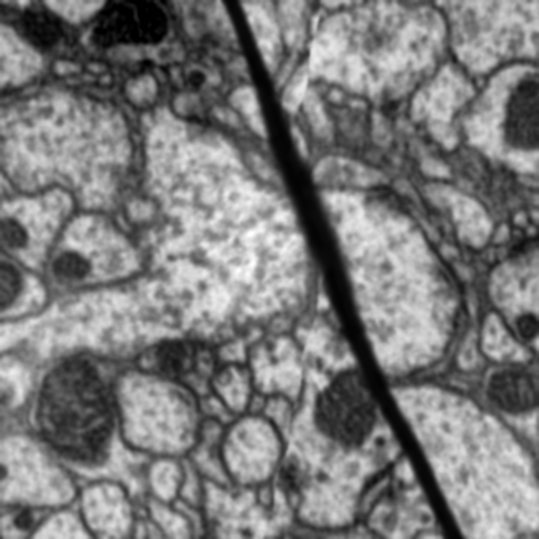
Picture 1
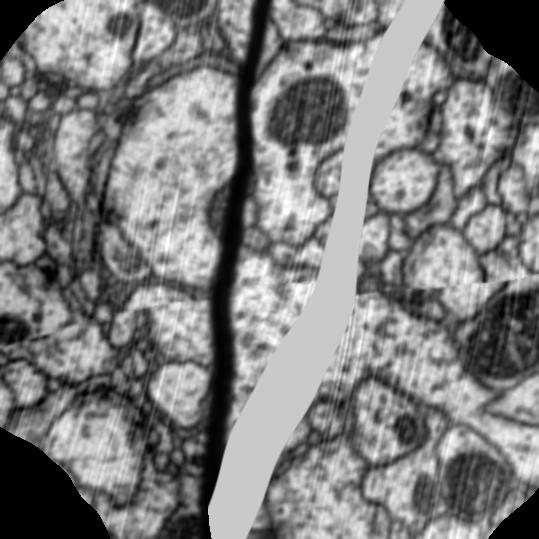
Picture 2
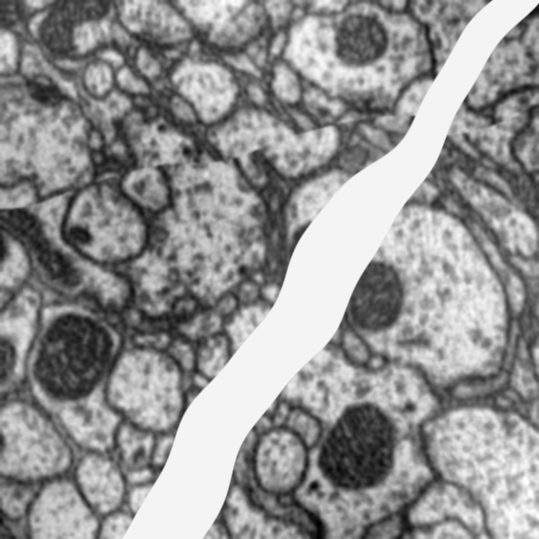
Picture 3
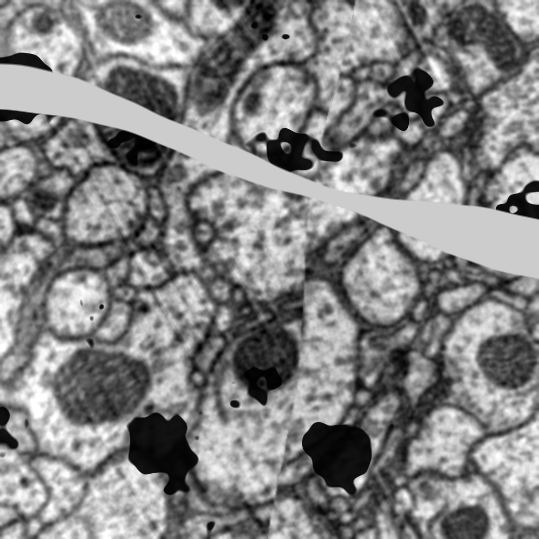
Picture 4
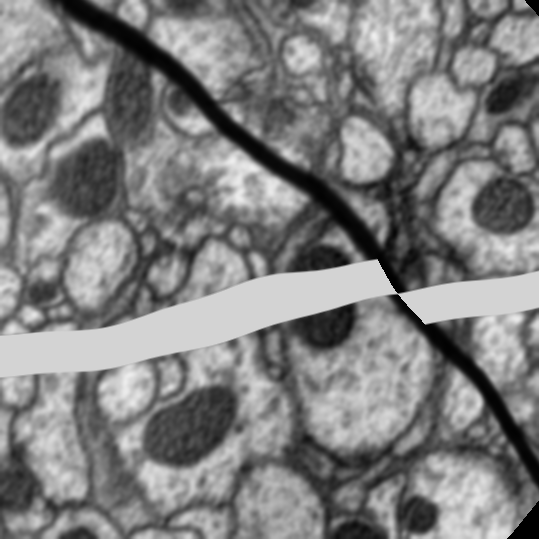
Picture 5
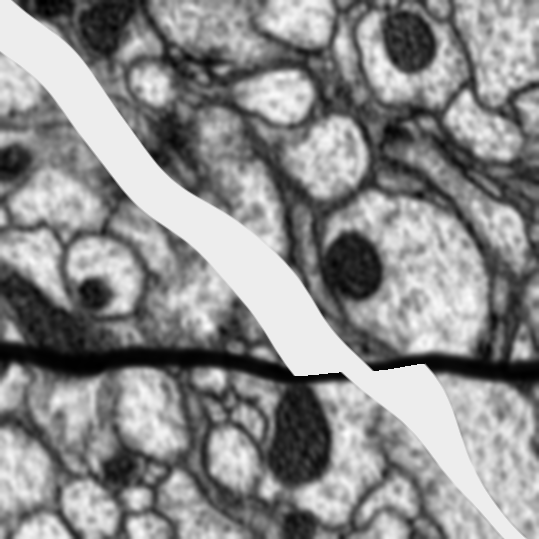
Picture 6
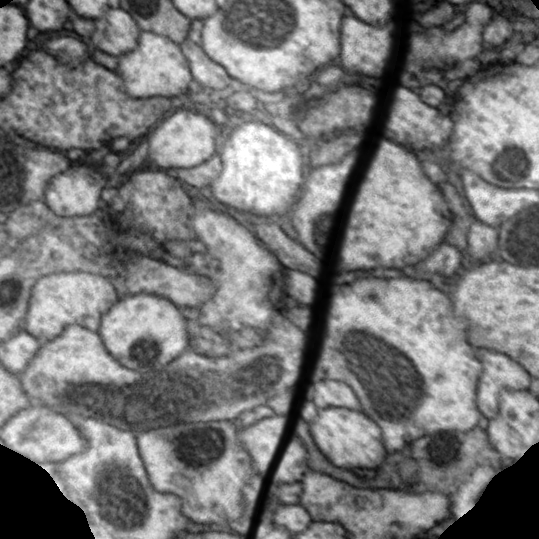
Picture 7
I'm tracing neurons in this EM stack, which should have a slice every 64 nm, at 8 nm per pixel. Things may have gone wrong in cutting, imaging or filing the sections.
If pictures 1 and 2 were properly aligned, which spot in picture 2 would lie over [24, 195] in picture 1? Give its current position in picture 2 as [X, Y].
[390, 516]

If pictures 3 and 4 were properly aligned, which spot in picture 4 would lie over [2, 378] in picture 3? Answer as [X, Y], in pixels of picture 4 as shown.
[103, 26]

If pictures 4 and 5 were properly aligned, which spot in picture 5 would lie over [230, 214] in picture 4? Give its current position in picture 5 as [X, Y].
[205, 171]

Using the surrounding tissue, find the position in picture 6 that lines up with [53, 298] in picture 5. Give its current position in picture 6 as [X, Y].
[135, 468]

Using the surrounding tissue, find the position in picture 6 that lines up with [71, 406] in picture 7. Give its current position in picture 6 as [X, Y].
[4, 296]

